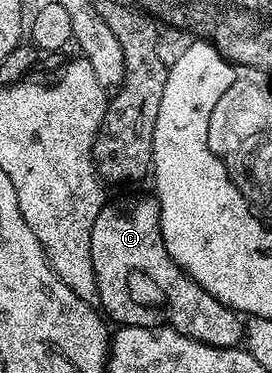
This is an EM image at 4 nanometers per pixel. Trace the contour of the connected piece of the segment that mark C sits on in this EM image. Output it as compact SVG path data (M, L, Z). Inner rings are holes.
M154 196L131 197L128 201L104 204L93 223L91 254L93 271L97 275L99 305L112 322L116 321L116 326L168 325L189 339L218 349L234 349L243 341L245 325L240 314L213 299L213 295L209 295L209 291L196 283L169 255L159 230L159 202Z

